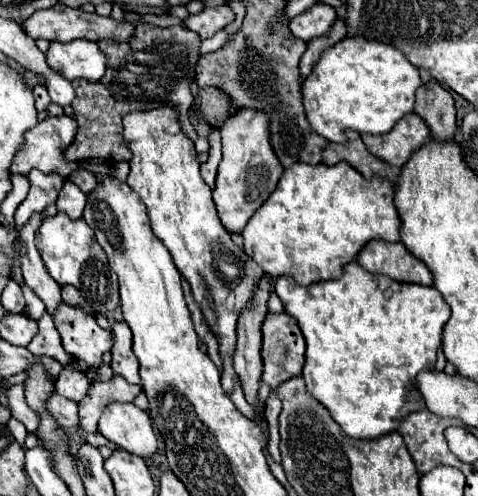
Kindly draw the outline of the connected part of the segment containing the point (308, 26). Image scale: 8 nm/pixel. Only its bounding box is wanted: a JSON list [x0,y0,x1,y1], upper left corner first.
[289,2,337,42]

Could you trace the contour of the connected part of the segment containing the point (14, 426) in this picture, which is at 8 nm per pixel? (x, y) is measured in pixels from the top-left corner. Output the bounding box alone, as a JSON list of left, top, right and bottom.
[7,418,27,446]

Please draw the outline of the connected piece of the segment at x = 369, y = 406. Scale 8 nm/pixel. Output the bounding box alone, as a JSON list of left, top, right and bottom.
[275,260,451,440]

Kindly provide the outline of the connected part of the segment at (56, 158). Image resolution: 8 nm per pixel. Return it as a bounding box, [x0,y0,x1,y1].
[11,114,77,178]

